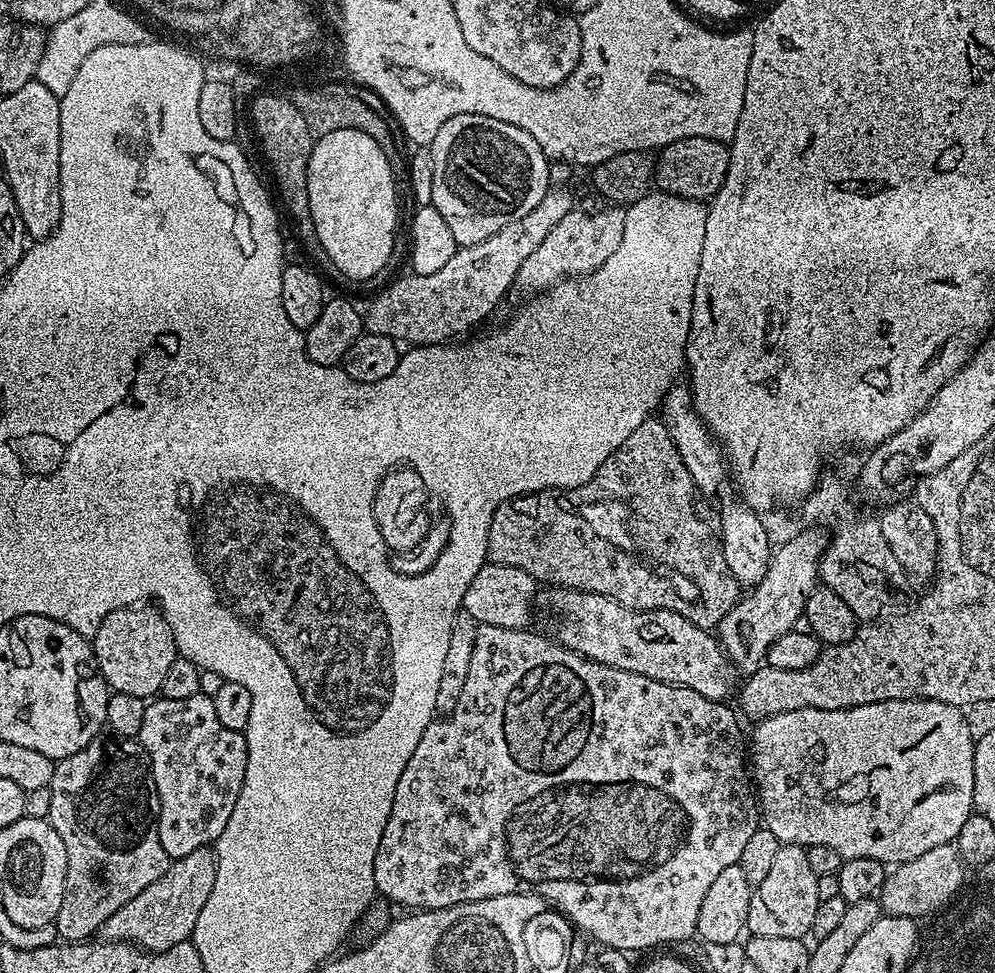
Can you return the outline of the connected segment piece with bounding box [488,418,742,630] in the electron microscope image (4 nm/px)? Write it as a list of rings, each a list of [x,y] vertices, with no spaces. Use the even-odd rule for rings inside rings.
[[[649,418],[642,422],[642,426],[638,426],[638,430],[634,430],[634,434],[630,434],[630,438],[626,438],[626,442],[622,442],[622,446],[618,446],[618,450],[614,450],[614,454],[610,454],[610,458],[606,458],[606,462],[602,462],[598,474],[594,474],[594,478],[590,478],[590,482],[577,488],[548,488],[544,492],[527,492],[524,496],[514,496],[504,504],[499,504],[494,510],[490,522],[488,560],[493,564],[518,566],[518,570],[526,570],[526,574],[530,574],[544,586],[582,590],[590,594],[614,598],[614,602],[618,602],[622,606],[643,612],[674,610],[678,614],[682,614],[682,618],[694,622],[694,626],[716,630],[719,629],[722,618],[726,618],[726,614],[730,614],[730,610],[740,599],[742,589],[740,583],[734,578],[730,566],[726,566],[726,558],[722,558],[720,537],[714,531],[713,525],[711,528],[696,513],[696,504],[692,501],[692,496],[696,495],[697,491],[696,487],[692,485],[690,470],[686,470],[686,462],[682,462],[666,426],[658,418]]]

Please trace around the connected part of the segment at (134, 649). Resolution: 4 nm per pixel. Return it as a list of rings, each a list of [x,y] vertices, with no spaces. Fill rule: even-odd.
[[[133,606],[131,608],[119,608],[110,614],[98,626],[98,630],[90,637],[92,653],[96,656],[96,667],[100,670],[100,676],[107,682],[112,692],[122,694],[134,694],[152,698],[157,695],[162,686],[162,678],[166,674],[170,662],[174,662],[177,656],[174,634],[170,626],[164,621],[164,616],[152,606]]]

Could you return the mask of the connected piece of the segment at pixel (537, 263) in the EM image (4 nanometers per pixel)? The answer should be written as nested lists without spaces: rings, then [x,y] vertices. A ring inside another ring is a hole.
[[[604,206],[601,212],[570,211],[546,235],[542,244],[534,253],[525,258],[517,272],[515,291],[539,294],[547,292],[553,284],[565,278],[588,276],[598,270],[622,246],[622,238],[626,230],[626,211],[620,206]]]

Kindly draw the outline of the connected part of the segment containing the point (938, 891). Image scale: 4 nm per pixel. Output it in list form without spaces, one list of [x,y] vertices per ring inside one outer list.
[[[955,843],[934,846],[934,850],[926,850],[905,864],[895,865],[889,871],[888,877],[879,894],[881,909],[890,916],[910,916],[921,918],[931,912],[939,913],[941,909],[953,903],[956,891],[964,880],[966,865],[956,850]]]

